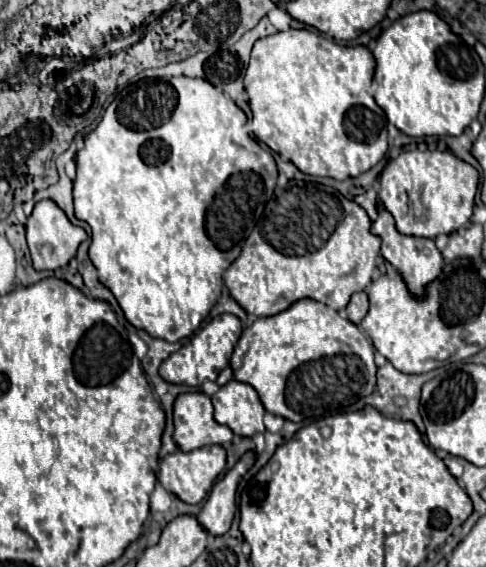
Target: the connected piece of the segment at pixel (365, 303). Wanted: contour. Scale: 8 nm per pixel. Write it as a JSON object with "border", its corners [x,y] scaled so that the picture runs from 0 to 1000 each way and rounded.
{"border":[[[743,513],[743,517],[730,517],[710,545],[714,552],[714,563],[726,566],[730,573],[743,570],[743,563],[755,556],[755,545],[759,545],[759,527],[755,527],[755,517]]]}

